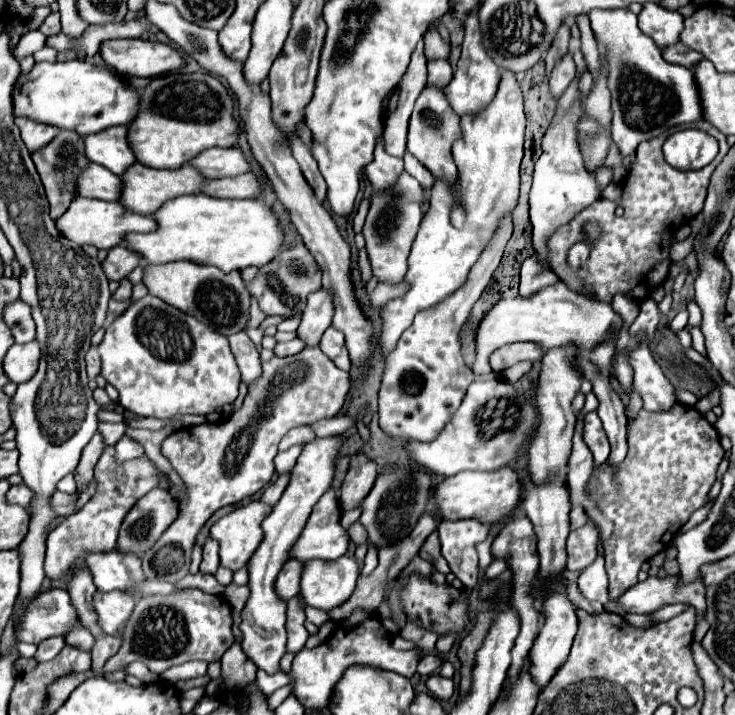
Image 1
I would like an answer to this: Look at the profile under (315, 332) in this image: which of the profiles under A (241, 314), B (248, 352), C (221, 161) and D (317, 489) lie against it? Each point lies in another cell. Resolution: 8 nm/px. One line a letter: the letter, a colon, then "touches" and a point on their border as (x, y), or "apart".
A: apart
B: apart
C: apart
D: apart

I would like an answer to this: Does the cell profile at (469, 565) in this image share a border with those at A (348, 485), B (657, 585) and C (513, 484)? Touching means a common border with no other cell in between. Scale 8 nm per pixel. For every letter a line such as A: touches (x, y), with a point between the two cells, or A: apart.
A: apart
B: apart
C: touches (467, 518)

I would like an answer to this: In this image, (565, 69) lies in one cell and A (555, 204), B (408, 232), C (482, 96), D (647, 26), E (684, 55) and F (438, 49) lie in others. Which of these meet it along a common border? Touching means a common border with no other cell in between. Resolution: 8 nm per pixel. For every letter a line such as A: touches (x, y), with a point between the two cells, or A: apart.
A: touches (574, 75)
B: apart
C: apart
D: apart
E: apart
F: apart

